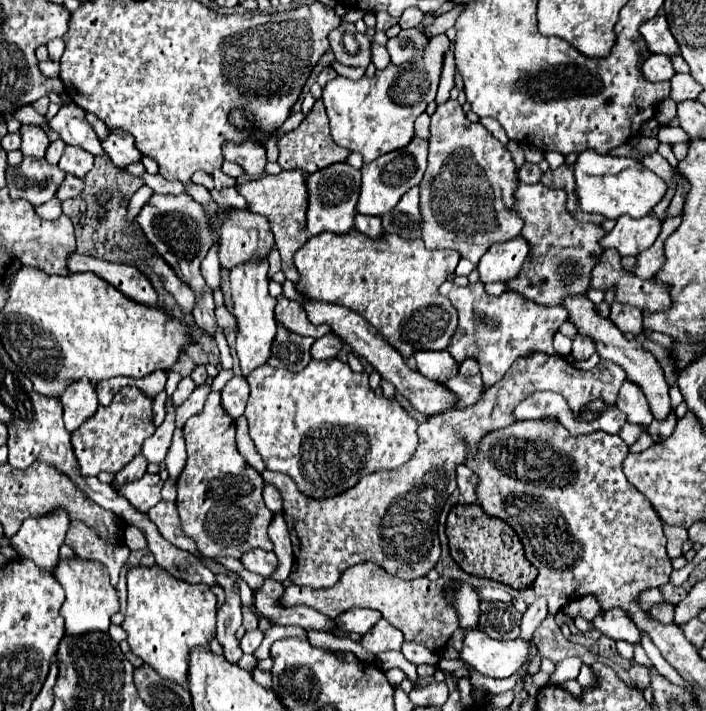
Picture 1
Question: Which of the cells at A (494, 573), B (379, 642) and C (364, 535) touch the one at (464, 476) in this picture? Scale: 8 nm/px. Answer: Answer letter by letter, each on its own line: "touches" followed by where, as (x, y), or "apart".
A: touches (468, 503)
B: apart
C: touches (455, 474)

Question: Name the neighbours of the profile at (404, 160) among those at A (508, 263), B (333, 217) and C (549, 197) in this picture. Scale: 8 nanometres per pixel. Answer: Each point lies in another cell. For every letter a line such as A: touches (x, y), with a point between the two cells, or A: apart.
A: apart
B: touches (359, 191)
C: apart

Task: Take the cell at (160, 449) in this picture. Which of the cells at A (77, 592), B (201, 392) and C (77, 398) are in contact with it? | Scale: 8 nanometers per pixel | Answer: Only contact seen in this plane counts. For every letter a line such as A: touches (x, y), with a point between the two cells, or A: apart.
A: apart
B: touches (174, 417)
C: apart

